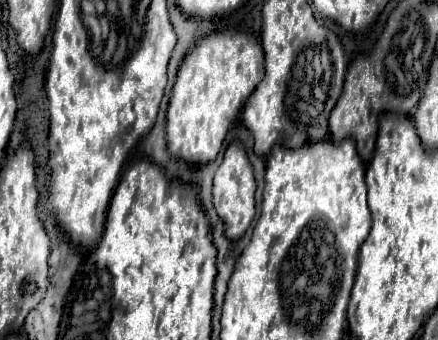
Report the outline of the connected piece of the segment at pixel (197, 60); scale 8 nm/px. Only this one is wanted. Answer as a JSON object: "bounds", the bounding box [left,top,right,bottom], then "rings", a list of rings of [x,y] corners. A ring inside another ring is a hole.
{"bounds":[166,29,264,163],"rings":[[[226,29],[202,37],[196,47],[186,53],[172,89],[166,113],[170,153],[190,163],[214,161],[232,121],[262,77],[264,51],[252,33]]]}

